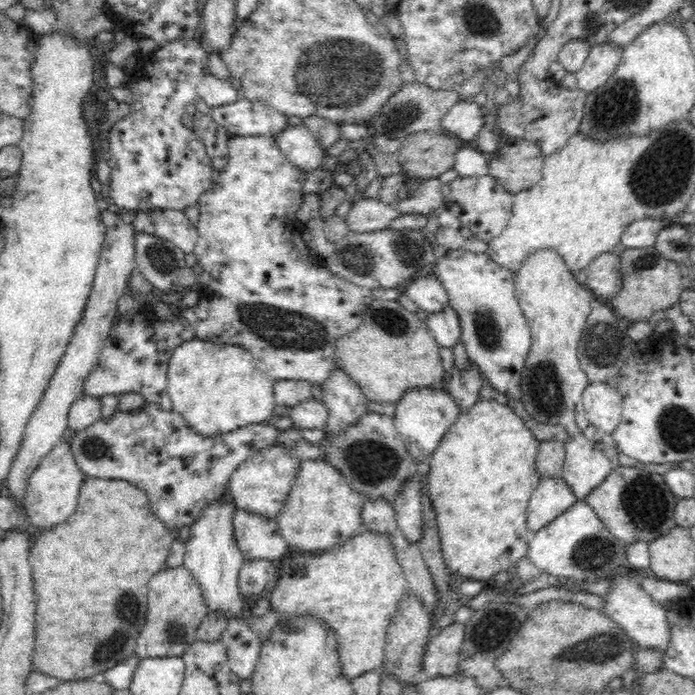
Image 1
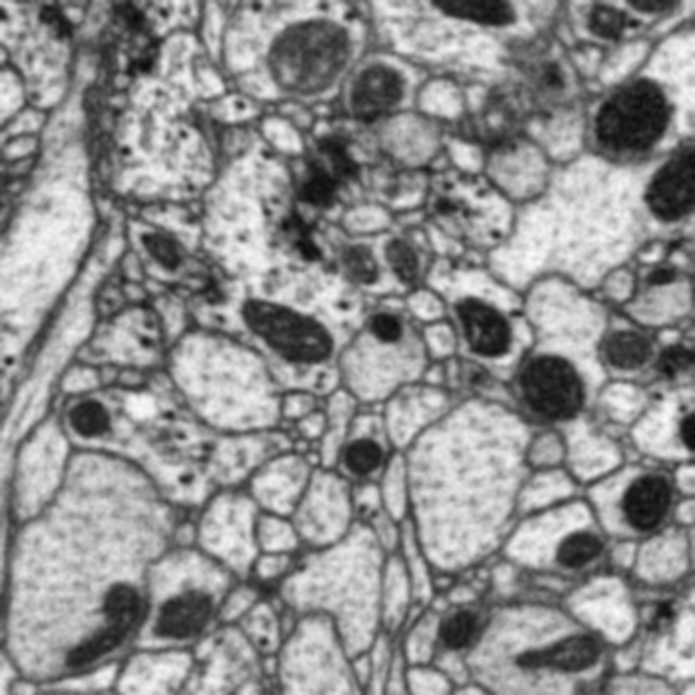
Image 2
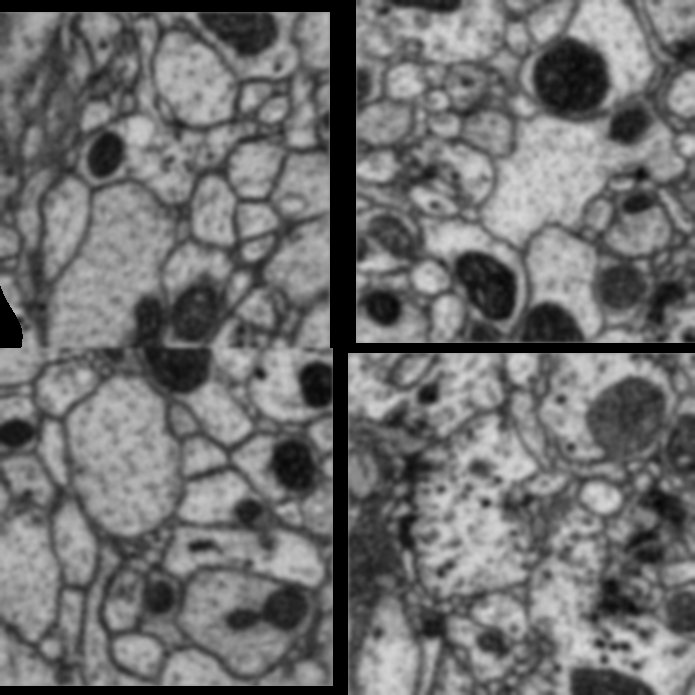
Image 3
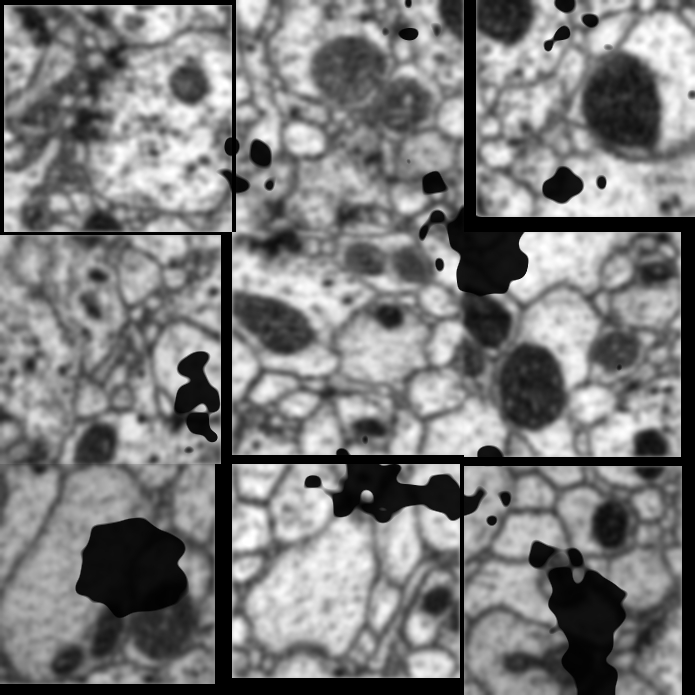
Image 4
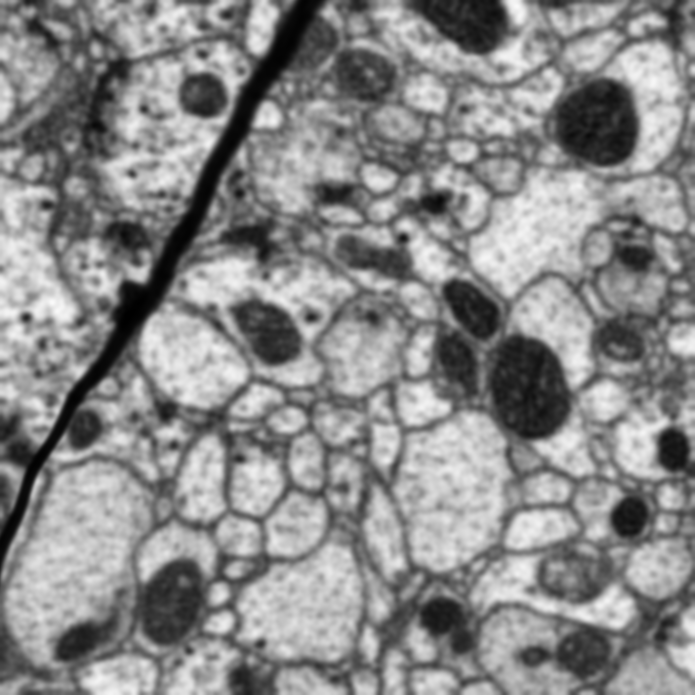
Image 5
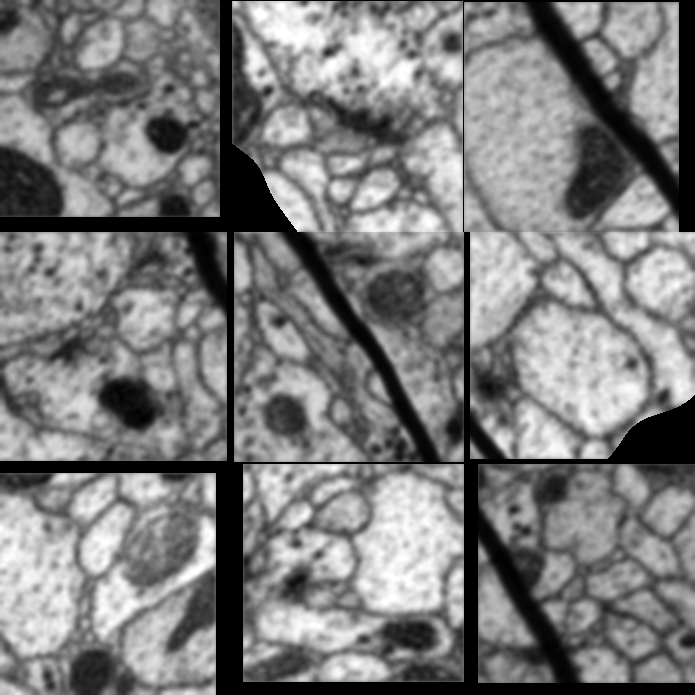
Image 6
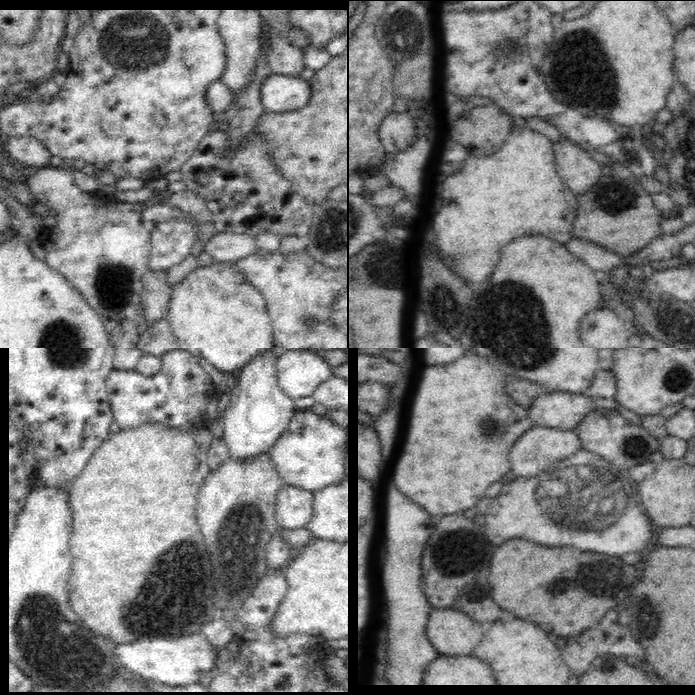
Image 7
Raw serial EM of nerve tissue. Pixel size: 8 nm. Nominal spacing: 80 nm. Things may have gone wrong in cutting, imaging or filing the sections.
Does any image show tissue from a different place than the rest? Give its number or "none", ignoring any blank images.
none

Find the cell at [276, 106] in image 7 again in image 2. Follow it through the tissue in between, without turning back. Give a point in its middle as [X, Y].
[284, 136]

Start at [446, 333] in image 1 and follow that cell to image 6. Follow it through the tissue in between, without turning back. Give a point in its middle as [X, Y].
[631, 484]

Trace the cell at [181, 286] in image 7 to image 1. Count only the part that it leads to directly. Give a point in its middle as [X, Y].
[214, 383]

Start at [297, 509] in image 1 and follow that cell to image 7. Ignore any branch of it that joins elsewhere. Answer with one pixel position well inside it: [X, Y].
[340, 513]

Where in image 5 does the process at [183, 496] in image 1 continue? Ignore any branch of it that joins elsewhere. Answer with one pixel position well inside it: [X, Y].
[135, 430]

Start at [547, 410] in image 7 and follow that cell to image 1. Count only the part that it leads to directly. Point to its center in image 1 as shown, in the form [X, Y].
[552, 497]

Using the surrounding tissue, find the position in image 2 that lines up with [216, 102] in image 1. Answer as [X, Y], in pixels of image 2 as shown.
[211, 96]

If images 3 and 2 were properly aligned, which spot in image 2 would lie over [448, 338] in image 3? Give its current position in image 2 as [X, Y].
[437, 361]

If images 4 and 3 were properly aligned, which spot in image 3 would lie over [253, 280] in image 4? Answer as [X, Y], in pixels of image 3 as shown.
[592, 656]

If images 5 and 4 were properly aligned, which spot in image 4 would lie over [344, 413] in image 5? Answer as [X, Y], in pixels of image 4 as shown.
[361, 397]

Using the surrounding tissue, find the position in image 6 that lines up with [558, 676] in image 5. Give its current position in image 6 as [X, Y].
[211, 635]

